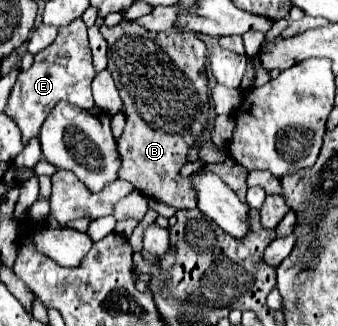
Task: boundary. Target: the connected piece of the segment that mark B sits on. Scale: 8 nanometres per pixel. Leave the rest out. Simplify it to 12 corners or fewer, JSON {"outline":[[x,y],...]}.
{"outline":[[102,26],[126,110],[120,178],[196,208],[210,126],[194,32]]}

